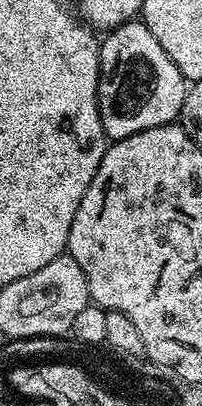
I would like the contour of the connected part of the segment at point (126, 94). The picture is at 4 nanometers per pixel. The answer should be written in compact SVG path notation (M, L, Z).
M139 19L120 24L105 36L108 37L100 40L98 82L98 106L104 135L115 142L154 126L173 123L182 110L186 81L178 66L170 62L166 50L158 46L158 38L154 38Z

